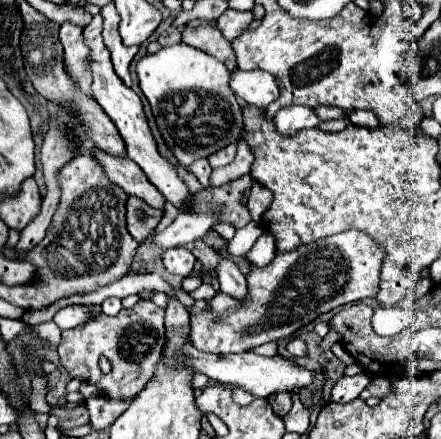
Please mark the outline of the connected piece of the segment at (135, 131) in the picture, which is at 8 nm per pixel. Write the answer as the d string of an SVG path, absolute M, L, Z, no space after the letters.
M93 16L93 20L83 26L83 38L87 40L87 48L89 48L89 56L87 56L87 62L89 62L89 70L91 70L91 76L93 76L93 84L91 84L91 94L95 96L97 104L103 108L103 112L111 118L111 122L117 126L123 142L125 142L125 148L127 148L127 156L147 174L149 182L157 186L157 190L179 210L183 210L187 204L187 200L191 198L191 192L189 188L183 184L183 180L177 176L177 172L173 170L173 166L157 152L157 144L155 144L155 138L151 136L151 130L149 130L149 124L147 124L147 118L143 114L143 106L141 106L141 100L139 96L127 86L123 84L123 80L119 80L119 76L115 74L115 70L111 68L111 56L107 52L107 46L103 44L103 36L101 36L101 30L103 30L103 20L101 16Z

